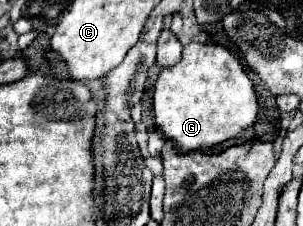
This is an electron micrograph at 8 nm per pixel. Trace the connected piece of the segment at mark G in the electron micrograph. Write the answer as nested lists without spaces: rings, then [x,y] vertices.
[[[188,43],[184,45],[182,59],[172,67],[164,67],[158,75],[152,95],[152,111],[156,127],[164,133],[164,137],[170,139],[180,153],[190,153],[218,145],[232,139],[242,129],[252,127],[258,115],[258,99],[242,63],[226,47],[216,43]]]

